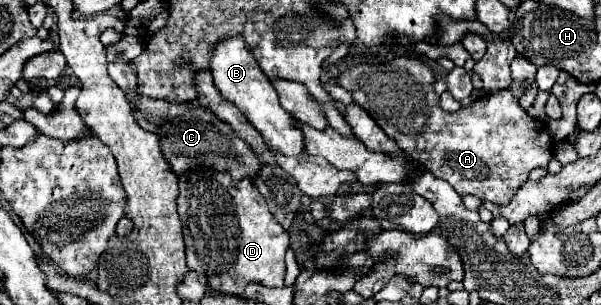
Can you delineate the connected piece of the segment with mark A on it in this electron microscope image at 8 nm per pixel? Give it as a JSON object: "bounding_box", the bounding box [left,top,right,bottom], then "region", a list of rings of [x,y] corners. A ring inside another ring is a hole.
{"bounding_box":[338,56,552,206],"region":[[[398,56],[386,62],[362,62],[338,76],[338,84],[352,94],[354,102],[376,120],[400,150],[418,160],[428,172],[446,180],[458,194],[474,194],[496,206],[506,206],[512,194],[528,180],[530,170],[546,168],[552,158],[552,138],[546,124],[530,118],[508,88],[496,94],[482,94],[470,106],[462,106],[450,114],[440,108],[440,96],[432,90],[435,81],[432,68],[412,56]]]}

